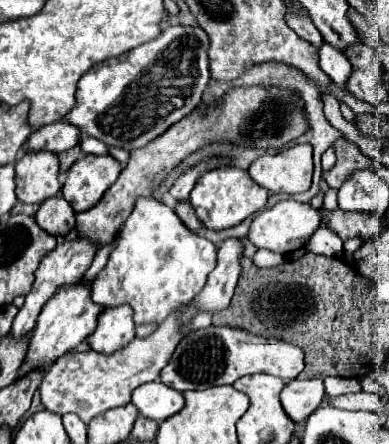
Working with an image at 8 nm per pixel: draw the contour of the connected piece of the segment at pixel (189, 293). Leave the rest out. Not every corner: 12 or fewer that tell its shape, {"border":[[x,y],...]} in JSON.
{"border":[[140,197],[90,285],[162,323],[196,297],[216,247]]}

